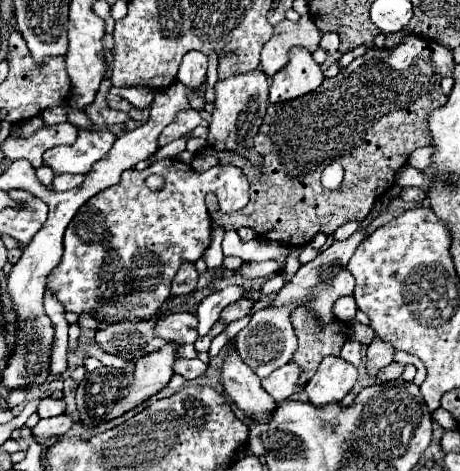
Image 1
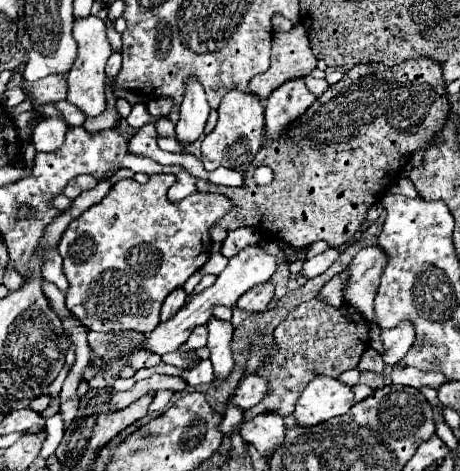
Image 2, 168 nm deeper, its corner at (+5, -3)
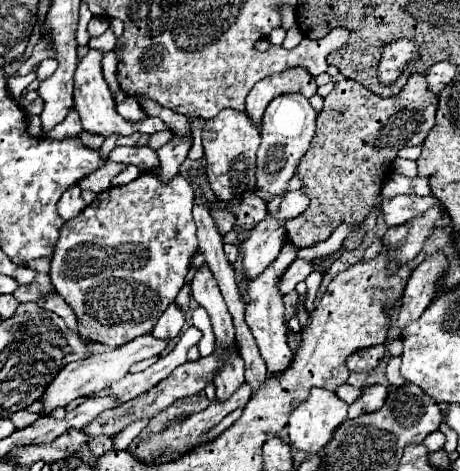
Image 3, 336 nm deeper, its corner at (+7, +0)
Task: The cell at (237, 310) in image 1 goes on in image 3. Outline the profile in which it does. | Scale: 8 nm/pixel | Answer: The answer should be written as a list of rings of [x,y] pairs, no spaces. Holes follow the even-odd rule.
[[[296,259],[296,261],[286,269],[286,273],[282,275],[282,279],[280,279],[280,291],[282,291],[282,293],[294,291],[294,287],[312,273],[312,269],[314,269],[312,261]]]

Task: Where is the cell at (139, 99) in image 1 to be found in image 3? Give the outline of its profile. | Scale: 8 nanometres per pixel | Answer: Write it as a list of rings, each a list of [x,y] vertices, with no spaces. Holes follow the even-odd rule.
[[[128,97],[126,101],[118,103],[116,109],[118,109],[118,113],[120,113],[122,117],[126,117],[128,121],[140,121],[140,119],[146,115],[146,113],[142,111],[140,103],[138,103],[134,97]]]

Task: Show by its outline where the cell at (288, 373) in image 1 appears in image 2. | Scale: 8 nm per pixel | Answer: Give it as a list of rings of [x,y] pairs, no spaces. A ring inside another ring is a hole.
[[[258,374],[246,376],[246,380],[240,384],[238,392],[234,392],[234,404],[242,410],[250,410],[258,400],[266,396],[266,380],[262,380]]]

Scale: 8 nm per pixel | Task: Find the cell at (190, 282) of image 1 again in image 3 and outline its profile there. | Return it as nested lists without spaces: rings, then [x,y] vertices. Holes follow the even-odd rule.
[[[172,303],[172,305],[162,313],[162,317],[158,319],[158,323],[156,323],[152,335],[154,335],[156,339],[166,339],[166,341],[170,341],[170,339],[174,339],[174,337],[180,335],[182,325],[184,325],[184,313],[178,309],[176,303]]]

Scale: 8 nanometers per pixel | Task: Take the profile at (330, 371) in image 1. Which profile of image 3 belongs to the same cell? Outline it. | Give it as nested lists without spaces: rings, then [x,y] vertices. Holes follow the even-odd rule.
[[[312,389],[308,401],[292,411],[288,423],[290,443],[308,455],[316,455],[348,415],[348,405],[336,393]]]

